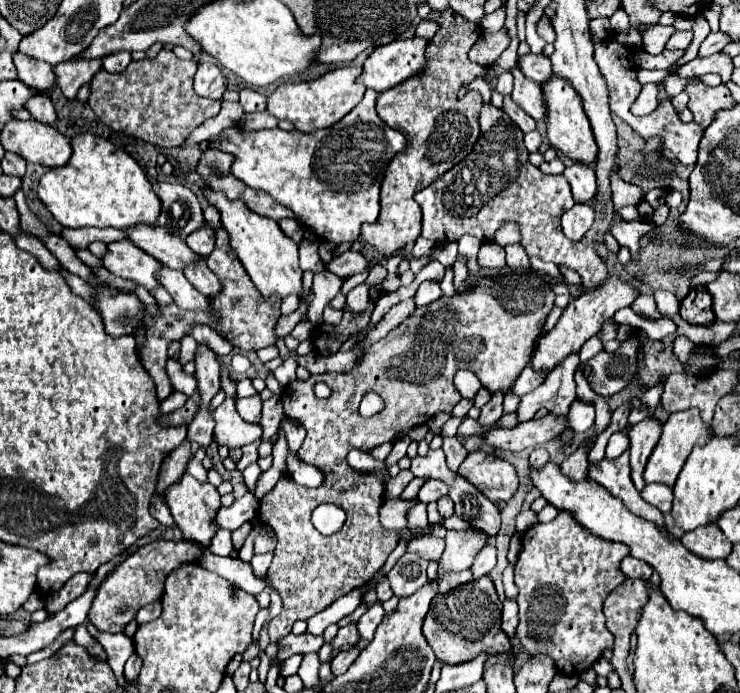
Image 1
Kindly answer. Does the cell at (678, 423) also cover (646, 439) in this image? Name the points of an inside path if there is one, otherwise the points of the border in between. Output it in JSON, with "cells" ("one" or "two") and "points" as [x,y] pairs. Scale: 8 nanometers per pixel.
{"cells":"two","points":[[647,484],[643,478],[644,469],[650,458],[650,453],[652,453],[656,443],[660,440],[663,424]]}

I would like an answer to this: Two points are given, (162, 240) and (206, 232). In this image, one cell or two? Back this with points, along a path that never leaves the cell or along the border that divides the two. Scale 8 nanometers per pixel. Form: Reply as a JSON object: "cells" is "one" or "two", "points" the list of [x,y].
{"cells":"two","points":[[185,240],[188,247],[204,259]]}

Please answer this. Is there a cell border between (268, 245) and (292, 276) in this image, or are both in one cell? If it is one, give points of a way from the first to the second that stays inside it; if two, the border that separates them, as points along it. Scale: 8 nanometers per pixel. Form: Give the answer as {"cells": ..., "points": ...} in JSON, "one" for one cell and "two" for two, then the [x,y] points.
{"cells":"one","points":[[280,263],[287,268]]}

